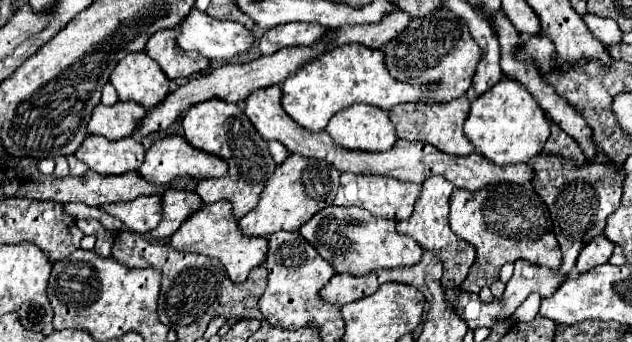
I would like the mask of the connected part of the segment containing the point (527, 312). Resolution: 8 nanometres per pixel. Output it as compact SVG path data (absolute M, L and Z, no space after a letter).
M531 293L525 303L521 307L517 307L517 311L513 313L513 321L533 321L539 313L539 303L541 303L541 297L537 293Z

